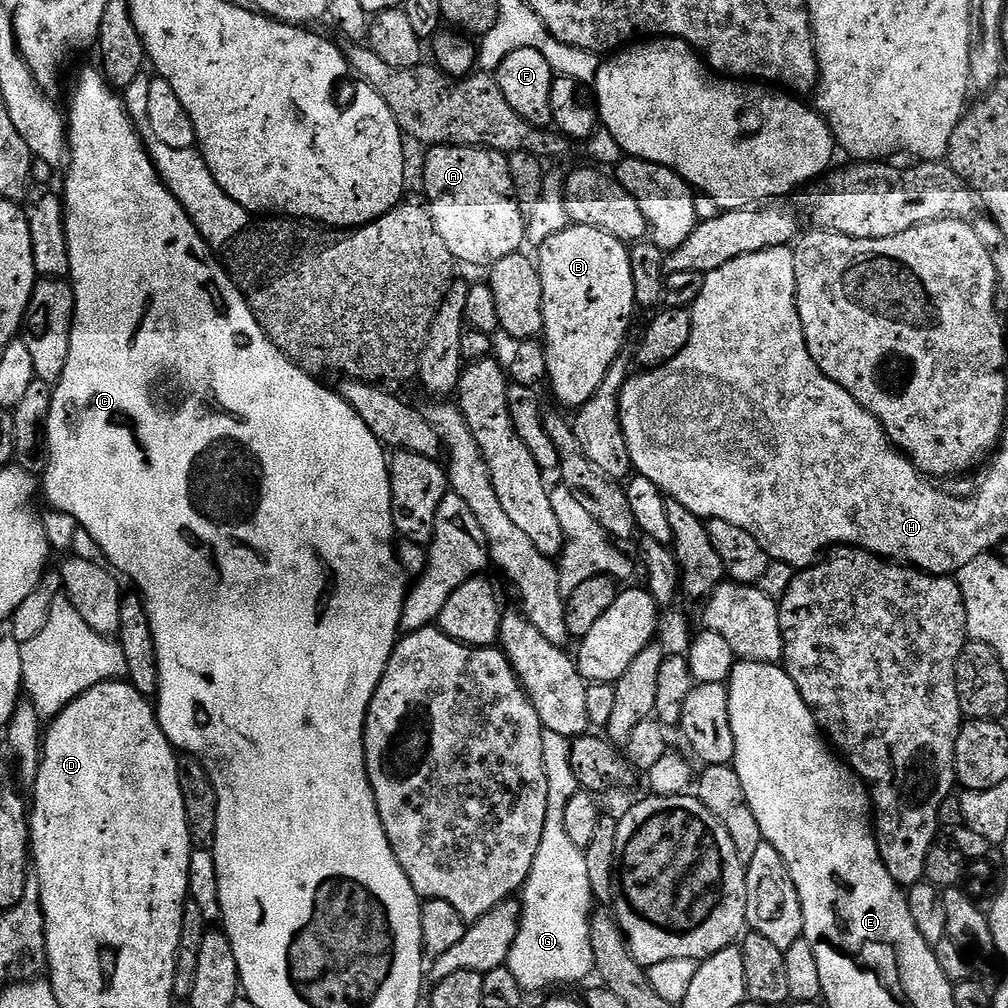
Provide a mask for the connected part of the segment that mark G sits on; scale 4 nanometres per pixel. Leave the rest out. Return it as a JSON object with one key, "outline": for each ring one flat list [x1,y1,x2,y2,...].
{"outline":[[545,732,542,738,542,766,546,766,546,826,542,826,542,842,538,842,538,854,534,854,534,866,522,889,520,929,518,938,508,955,506,967,514,974,521,989,532,994,552,984,580,982,592,976,595,968,594,950,590,950,590,926,594,901,590,890,590,878,586,871,584,849,574,846,566,834,566,806,576,792,581,791,578,778,570,766,570,743,565,737]]}

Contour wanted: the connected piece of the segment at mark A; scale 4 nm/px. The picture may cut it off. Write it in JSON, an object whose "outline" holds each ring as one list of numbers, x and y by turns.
{"outline":[[429,147,426,153,426,204,453,261,488,270,502,258,517,255,526,244,526,216,512,188,509,157,483,147]]}

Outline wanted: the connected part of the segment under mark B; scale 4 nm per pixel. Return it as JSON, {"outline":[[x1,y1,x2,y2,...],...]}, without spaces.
{"outline":[[572,224,564,228,558,234,546,238,546,242,539,245,540,260,538,267,540,269,540,281,542,282,542,314,544,315,544,330,542,333,542,343,546,350,546,377,547,387,552,387,552,392,556,395,556,400,560,404,565,404,569,410,581,408,587,400,602,386,602,378,610,370,612,363,616,361,617,356,625,351,626,344,624,339,628,336,628,331,632,328,632,315,638,312,636,299,634,298,634,273,630,268,630,248,629,245,623,244,614,234,606,234,606,230,594,230,594,226,582,226,581,224]]}

